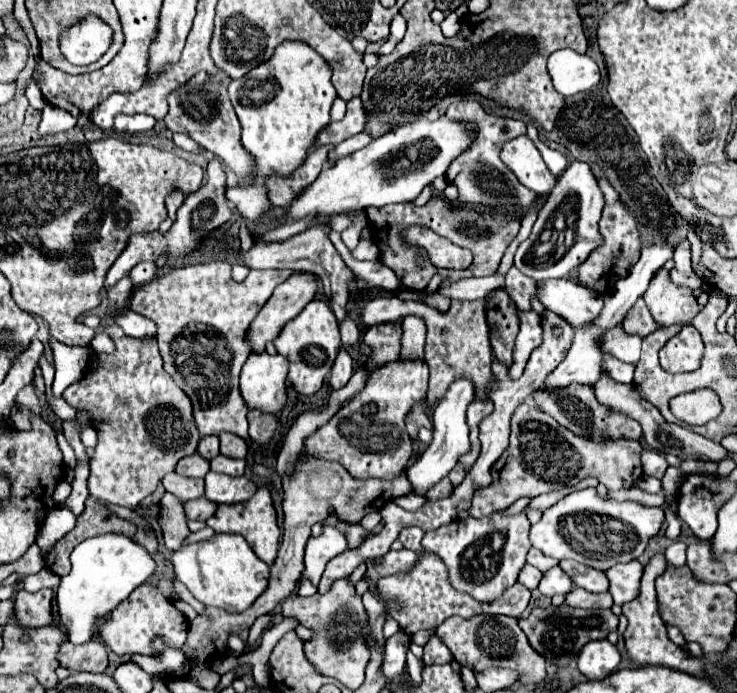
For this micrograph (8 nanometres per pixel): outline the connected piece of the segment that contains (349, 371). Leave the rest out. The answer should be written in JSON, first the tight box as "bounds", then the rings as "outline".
{"bounds":[329,349,353,389],"outline":[[[341,349],[337,359],[335,359],[335,365],[331,369],[329,383],[331,383],[333,389],[341,389],[343,385],[347,385],[351,375],[353,375],[353,359],[351,359],[351,355],[345,349]]]}

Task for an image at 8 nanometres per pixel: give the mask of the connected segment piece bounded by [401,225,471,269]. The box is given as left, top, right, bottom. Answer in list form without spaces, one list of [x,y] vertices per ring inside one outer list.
[[[407,227],[401,231],[401,239],[409,245],[417,245],[427,251],[427,261],[437,269],[467,269],[471,265],[471,253],[451,241],[435,235],[427,227]]]

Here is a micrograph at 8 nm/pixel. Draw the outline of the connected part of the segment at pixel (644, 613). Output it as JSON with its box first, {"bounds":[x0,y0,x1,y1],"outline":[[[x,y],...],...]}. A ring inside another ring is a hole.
{"bounds":[623,553,703,677],"outline":[[[657,553],[649,561],[649,565],[645,567],[645,573],[643,573],[643,579],[641,579],[641,593],[639,593],[639,597],[633,599],[631,603],[623,605],[623,615],[629,619],[627,631],[623,633],[627,653],[629,653],[631,661],[633,661],[633,665],[665,665],[665,667],[671,667],[671,669],[677,669],[677,671],[683,671],[683,673],[689,673],[689,675],[695,675],[695,677],[703,677],[703,665],[695,657],[691,657],[687,651],[677,647],[667,637],[665,623],[659,617],[655,579],[663,571],[665,571],[665,557],[661,553]]]}

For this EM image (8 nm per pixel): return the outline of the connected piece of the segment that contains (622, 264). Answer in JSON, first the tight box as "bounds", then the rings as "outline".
{"bounds":[577,179,641,295],"outline":[[[597,179],[597,181],[605,195],[605,209],[603,209],[603,217],[599,221],[599,231],[601,231],[605,243],[589,255],[589,259],[577,269],[577,273],[579,273],[581,285],[603,295],[603,291],[607,287],[613,287],[613,283],[617,279],[625,277],[631,271],[631,267],[637,263],[637,259],[641,255],[641,239],[639,239],[639,229],[637,229],[633,211],[621,201],[619,193],[609,185],[607,179]]]}

